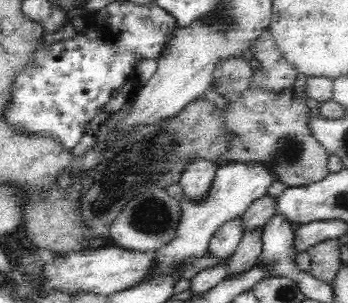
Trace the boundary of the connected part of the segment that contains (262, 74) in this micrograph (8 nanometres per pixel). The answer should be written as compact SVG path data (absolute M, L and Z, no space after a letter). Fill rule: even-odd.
M269 30L260 33L251 44L249 58L260 61L262 65L255 70L248 90L232 100L228 120L224 114L224 129L229 141L227 149L219 156L218 164L262 163L274 174L274 178L278 174L280 182L286 182L288 187L307 186L324 180L329 173L327 150L310 133L310 126L306 125L306 120L310 118L308 112L300 108L296 100L290 100L292 82L299 73L282 57ZM286 158L288 164L282 164L286 162Z

